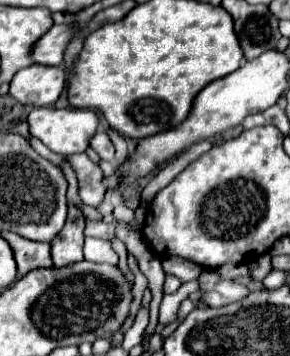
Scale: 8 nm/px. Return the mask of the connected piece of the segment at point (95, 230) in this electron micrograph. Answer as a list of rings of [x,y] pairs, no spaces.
[[[87,219],[85,235],[101,237],[101,239],[107,239],[107,241],[111,241],[111,239],[115,237],[115,233],[113,233],[113,225],[109,225],[109,223],[105,223],[105,221],[91,221],[91,219]]]

